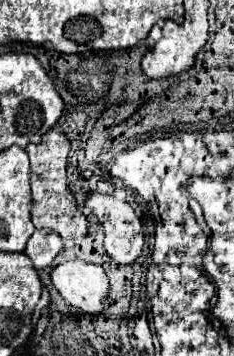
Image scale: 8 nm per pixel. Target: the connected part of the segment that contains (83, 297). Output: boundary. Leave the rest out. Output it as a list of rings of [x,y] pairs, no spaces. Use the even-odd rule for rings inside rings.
[[[68,260],[52,268],[50,280],[60,296],[86,314],[98,314],[110,290],[102,266]]]

